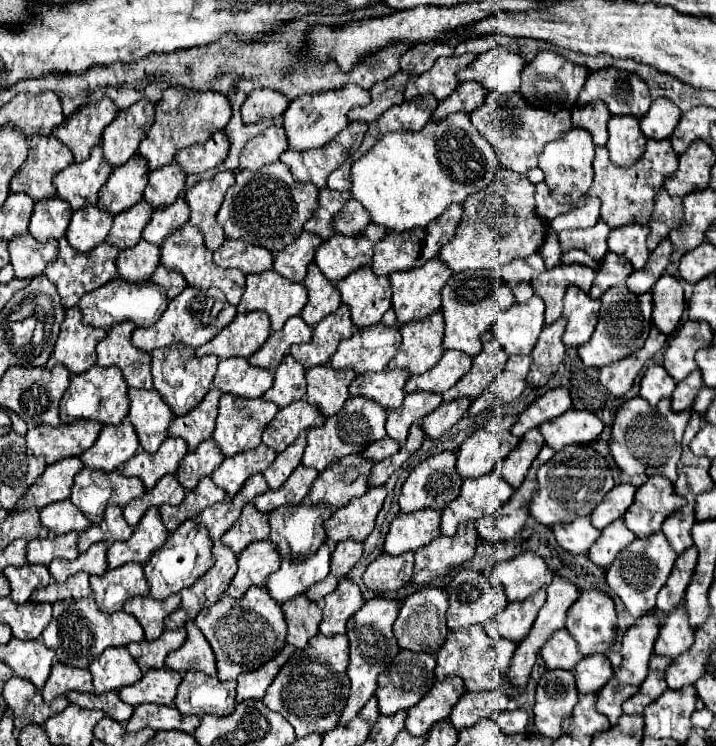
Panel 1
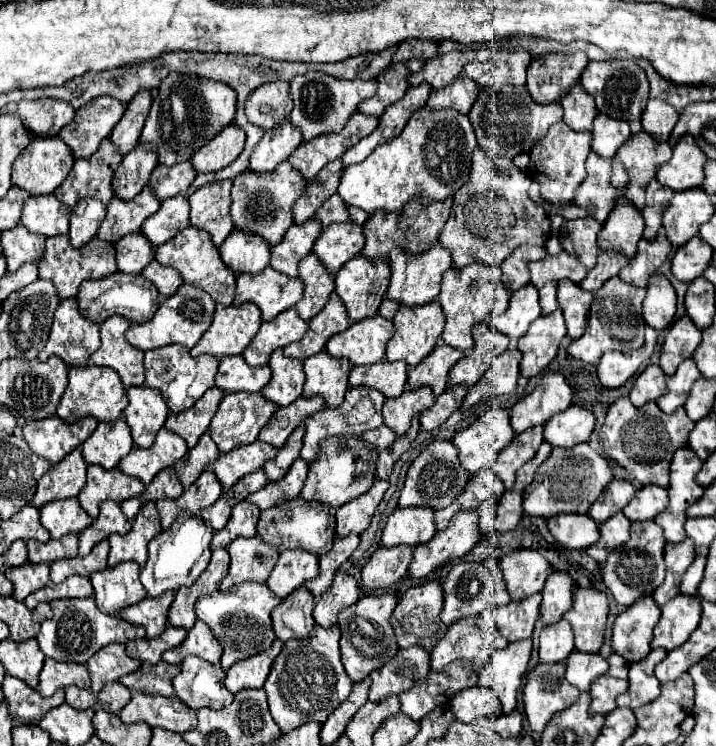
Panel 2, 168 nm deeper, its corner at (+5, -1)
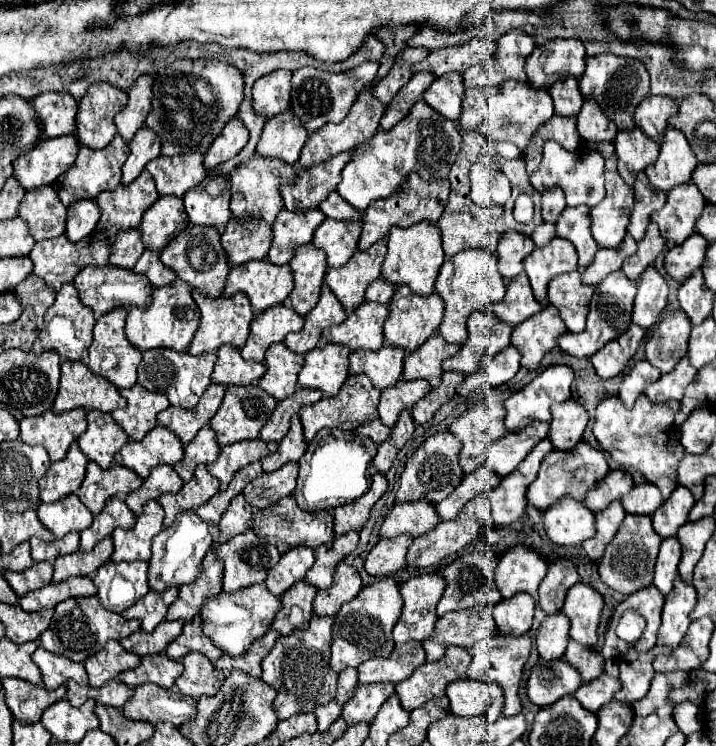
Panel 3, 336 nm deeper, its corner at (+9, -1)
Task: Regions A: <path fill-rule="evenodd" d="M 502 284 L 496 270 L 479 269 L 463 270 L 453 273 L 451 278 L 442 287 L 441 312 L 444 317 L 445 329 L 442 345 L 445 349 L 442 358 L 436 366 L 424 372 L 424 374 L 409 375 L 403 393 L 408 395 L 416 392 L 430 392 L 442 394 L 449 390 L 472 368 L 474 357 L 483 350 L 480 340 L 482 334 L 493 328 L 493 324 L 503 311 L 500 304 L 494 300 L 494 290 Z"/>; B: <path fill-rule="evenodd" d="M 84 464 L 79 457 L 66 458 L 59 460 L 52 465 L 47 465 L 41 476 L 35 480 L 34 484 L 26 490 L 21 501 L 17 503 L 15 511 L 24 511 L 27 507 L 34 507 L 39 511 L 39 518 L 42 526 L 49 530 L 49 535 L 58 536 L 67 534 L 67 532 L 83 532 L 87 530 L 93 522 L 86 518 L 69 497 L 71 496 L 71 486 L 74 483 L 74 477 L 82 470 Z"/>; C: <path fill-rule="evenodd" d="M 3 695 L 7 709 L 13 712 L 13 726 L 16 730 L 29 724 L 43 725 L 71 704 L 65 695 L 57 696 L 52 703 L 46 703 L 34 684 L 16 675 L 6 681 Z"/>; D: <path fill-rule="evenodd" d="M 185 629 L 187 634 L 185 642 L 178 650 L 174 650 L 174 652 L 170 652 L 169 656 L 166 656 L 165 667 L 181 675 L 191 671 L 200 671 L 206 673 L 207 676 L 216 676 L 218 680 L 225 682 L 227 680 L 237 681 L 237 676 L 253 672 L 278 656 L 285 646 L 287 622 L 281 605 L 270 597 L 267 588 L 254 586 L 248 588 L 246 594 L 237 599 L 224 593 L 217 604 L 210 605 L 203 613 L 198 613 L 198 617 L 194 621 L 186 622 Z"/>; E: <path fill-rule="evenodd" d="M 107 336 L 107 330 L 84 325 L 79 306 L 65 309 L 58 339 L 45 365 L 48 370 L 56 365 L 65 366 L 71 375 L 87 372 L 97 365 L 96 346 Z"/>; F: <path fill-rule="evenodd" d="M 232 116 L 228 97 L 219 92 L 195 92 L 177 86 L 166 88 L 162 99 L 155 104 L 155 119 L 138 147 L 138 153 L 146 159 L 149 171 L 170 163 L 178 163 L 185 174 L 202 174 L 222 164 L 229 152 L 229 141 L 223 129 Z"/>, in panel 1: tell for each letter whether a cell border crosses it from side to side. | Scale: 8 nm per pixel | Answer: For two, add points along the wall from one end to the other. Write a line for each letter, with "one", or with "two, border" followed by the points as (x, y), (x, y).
A: two, border (445, 350), (457, 349), (466, 353), (472, 359)
B: two, border (68, 499), (54, 501), (38, 510)
C: one
D: two, border (192, 621), (209, 643), (214, 655), (216, 675)
E: one
F: two, border (222, 131), (216, 131), (201, 143), (194, 143), (182, 148), (173, 157), (174, 161)

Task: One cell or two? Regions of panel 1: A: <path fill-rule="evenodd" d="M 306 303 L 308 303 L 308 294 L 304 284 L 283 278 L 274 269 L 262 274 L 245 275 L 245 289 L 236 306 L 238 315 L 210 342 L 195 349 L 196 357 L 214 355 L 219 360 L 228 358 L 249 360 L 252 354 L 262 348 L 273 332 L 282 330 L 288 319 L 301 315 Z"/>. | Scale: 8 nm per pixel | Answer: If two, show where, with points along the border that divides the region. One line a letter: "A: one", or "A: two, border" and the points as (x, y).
A: two, border (238, 313), (263, 311), (268, 317), (270, 328), (273, 331)

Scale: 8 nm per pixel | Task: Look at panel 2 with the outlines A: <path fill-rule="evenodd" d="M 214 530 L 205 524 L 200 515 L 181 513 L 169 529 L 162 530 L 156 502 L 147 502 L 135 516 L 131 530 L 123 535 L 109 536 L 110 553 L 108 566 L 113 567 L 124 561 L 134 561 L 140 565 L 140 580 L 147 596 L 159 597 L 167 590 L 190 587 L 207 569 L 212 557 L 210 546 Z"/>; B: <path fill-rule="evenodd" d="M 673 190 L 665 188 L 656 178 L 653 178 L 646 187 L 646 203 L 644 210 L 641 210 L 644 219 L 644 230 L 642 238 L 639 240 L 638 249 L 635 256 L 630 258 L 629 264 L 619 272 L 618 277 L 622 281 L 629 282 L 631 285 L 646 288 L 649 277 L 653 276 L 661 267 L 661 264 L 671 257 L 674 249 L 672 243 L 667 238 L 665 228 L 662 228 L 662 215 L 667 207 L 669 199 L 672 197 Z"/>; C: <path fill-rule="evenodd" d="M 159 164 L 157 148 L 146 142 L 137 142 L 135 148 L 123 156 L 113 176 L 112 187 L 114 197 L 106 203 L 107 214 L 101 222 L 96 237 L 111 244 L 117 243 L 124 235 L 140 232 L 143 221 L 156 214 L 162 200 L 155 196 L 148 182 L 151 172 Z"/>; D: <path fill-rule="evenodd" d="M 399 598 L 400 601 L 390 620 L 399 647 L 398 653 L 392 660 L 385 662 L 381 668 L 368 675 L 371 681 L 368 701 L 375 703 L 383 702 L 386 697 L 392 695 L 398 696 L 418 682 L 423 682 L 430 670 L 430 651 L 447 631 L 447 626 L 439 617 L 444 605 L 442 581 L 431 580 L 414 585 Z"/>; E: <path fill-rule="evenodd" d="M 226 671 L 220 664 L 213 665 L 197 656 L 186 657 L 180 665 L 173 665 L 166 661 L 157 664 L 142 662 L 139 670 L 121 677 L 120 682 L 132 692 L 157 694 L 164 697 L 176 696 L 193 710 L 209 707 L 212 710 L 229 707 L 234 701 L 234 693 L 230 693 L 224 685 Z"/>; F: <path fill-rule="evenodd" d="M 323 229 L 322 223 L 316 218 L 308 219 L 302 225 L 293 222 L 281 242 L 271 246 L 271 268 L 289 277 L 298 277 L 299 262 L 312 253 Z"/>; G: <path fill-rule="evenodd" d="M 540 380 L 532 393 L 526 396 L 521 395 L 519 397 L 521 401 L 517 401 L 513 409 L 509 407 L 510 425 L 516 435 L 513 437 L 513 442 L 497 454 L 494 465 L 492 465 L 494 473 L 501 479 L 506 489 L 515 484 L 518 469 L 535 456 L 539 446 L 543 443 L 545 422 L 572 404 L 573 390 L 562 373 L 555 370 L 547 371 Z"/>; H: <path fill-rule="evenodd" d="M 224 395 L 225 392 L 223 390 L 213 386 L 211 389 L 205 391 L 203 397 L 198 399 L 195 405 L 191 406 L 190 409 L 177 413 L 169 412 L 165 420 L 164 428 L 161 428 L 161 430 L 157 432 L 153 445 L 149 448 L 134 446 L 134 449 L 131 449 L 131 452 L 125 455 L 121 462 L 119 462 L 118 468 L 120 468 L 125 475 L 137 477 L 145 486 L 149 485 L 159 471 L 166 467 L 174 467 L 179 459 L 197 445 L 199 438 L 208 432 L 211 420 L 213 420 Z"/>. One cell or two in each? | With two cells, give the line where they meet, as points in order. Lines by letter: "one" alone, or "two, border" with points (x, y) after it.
A: two, border (161, 529), (148, 543), (147, 557), (140, 568)
B: two, border (661, 228), (653, 238), (642, 238)
C: two, border (148, 184), (128, 200), (121, 199), (116, 195), (114, 196)
D: two, border (399, 648), (419, 645), (429, 652)
E: two, border (180, 665), (179, 671), (172, 679), (172, 687), (175, 694)
F: one
G: two, border (543, 426), (538, 424), (516, 434)
H: two, border (163, 428), (178, 434), (189, 449)

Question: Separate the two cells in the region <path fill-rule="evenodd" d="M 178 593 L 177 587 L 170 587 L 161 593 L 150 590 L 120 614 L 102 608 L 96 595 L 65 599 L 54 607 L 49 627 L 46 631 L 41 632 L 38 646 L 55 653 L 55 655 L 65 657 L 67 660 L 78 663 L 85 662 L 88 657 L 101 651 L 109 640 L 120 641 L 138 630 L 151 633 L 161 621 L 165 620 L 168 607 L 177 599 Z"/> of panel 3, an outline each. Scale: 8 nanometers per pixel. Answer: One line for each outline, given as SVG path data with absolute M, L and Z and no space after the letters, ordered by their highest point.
M170 587L161 593L150 590L120 614L127 620L139 620L141 622L140 630L151 633L161 621L165 620L168 607L177 599L178 593L177 587Z
M96 595L75 597L65 599L54 607L49 627L41 632L38 646L67 660L81 663L101 651L107 641L125 639L131 633L140 630L140 626L141 622L137 619L127 620L121 614L102 608Z

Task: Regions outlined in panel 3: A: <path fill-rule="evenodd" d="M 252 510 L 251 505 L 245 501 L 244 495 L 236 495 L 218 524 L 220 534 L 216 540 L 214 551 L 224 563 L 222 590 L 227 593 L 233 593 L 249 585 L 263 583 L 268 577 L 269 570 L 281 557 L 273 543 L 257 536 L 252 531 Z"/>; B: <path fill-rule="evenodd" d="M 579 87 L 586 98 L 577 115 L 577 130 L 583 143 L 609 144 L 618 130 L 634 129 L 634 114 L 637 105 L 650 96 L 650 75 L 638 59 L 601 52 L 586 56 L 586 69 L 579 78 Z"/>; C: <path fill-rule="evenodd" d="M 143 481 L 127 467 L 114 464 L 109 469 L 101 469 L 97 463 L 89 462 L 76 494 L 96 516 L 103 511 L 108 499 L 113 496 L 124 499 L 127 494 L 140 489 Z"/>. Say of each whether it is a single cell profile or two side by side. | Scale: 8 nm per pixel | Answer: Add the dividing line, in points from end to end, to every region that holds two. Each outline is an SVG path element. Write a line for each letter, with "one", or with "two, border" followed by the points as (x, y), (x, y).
A: two, border (251, 530), (235, 534), (216, 545)
B: two, border (586, 98), (592, 97), (618, 129)
C: one

